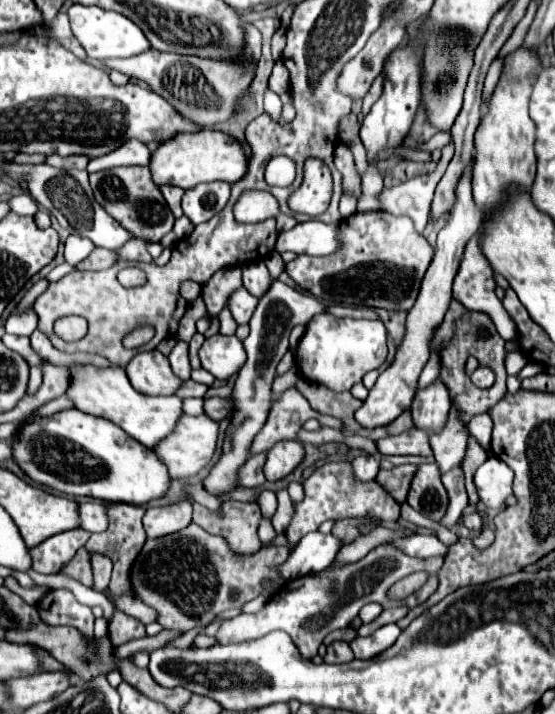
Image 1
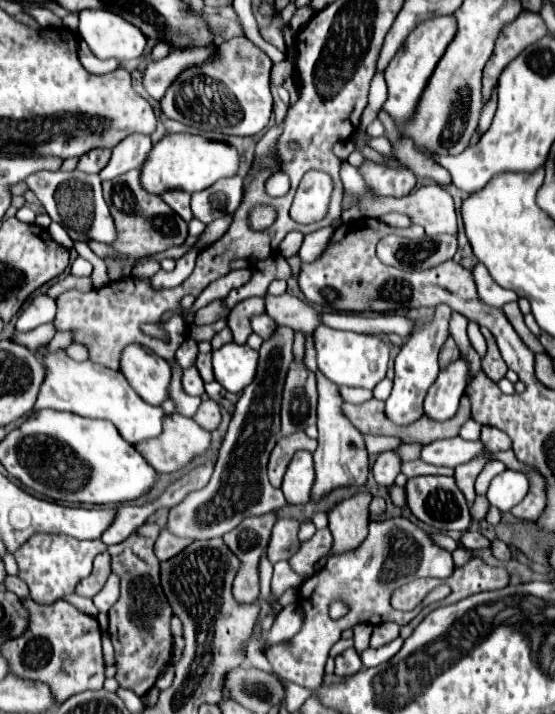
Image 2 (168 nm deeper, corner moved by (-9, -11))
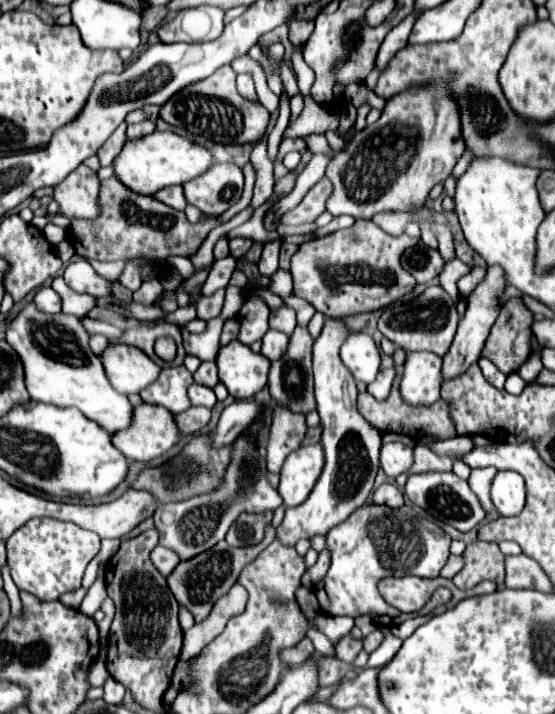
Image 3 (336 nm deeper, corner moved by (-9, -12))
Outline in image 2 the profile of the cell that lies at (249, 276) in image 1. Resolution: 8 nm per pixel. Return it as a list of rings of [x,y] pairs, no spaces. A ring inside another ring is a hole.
[[[266,293],[264,301],[266,301],[266,313],[278,325],[288,325],[294,331],[302,331],[306,337],[312,335],[312,331],[318,327],[318,311],[290,293],[282,295]]]

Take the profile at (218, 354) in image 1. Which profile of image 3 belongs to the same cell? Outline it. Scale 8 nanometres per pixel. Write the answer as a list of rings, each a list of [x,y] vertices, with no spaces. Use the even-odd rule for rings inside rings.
[[[232,340],[228,346],[220,348],[216,364],[220,382],[236,400],[252,398],[268,382],[270,360],[252,352],[250,346],[240,344],[238,340]]]

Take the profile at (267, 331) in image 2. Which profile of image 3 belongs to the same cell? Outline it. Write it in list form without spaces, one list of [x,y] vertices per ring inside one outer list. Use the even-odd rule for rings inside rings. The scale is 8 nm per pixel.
[[[268,330],[266,336],[262,338],[262,354],[270,360],[278,360],[280,356],[284,356],[286,348],[288,348],[288,336],[278,332],[278,330]]]

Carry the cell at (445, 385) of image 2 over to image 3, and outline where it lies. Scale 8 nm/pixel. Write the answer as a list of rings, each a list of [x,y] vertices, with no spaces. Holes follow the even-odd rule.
[[[488,266],[488,272],[484,276],[484,280],[472,290],[472,294],[468,296],[468,306],[466,306],[466,314],[460,318],[458,322],[458,330],[456,330],[456,336],[452,340],[452,346],[448,348],[448,352],[444,354],[444,380],[448,378],[454,378],[462,372],[468,370],[468,366],[472,362],[478,362],[480,358],[480,350],[484,348],[484,342],[490,334],[490,328],[492,324],[496,322],[498,318],[498,310],[500,310],[500,296],[506,288],[506,280],[504,280],[504,270],[500,266]]]

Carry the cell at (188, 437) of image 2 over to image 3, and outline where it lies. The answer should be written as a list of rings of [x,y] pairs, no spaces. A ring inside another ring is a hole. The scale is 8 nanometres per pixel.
[[[140,402],[138,406],[134,406],[134,410],[132,410],[132,428],[128,428],[128,430],[124,430],[124,432],[112,434],[112,444],[114,444],[130,462],[132,462],[132,460],[148,462],[148,460],[164,454],[166,450],[170,450],[178,440],[180,440],[180,430],[176,428],[174,414],[168,412],[166,408],[160,408],[160,406],[156,406],[156,404],[146,404],[146,402]]]

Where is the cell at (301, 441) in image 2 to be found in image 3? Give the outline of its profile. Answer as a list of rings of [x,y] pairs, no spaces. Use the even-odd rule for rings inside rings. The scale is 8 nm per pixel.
[[[272,404],[272,420],[268,428],[268,470],[280,472],[286,456],[300,448],[300,440],[306,434],[306,416],[292,414],[280,404]]]

